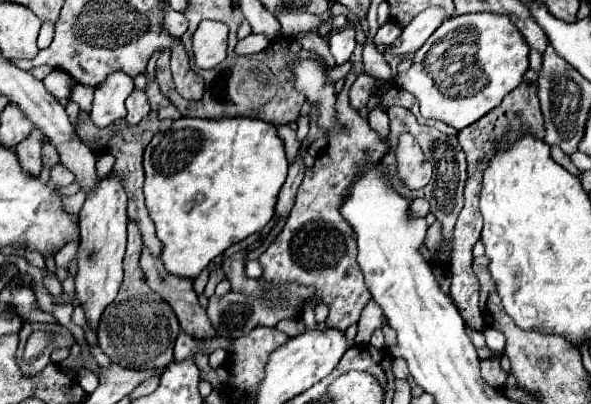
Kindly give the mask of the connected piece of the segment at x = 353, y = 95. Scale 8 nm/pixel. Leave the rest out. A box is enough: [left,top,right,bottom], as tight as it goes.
[350,73,374,111]

